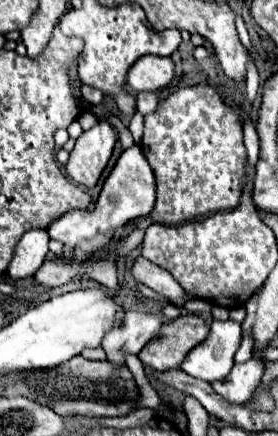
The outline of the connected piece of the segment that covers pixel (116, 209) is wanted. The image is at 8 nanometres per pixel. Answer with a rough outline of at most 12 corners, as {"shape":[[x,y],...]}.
{"shape":[[141,148],[119,156],[95,210],[71,210],[53,240],[97,254],[155,204]]}

